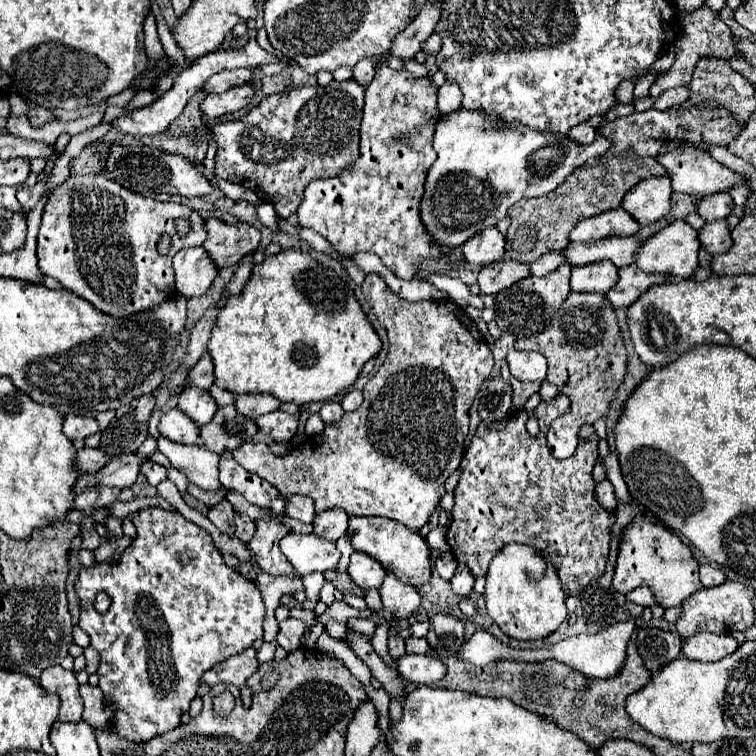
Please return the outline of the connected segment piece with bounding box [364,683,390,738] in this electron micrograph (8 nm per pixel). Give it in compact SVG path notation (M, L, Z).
M370 683L368 687L364 687L368 697L376 705L378 711L382 736L386 738L389 729L389 702L390 696L383 689L374 689Z

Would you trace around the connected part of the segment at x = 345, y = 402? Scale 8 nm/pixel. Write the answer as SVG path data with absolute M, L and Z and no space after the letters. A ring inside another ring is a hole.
M352 389L342 399L342 409L344 411L356 411L360 407L360 403L362 403L362 393L358 389Z

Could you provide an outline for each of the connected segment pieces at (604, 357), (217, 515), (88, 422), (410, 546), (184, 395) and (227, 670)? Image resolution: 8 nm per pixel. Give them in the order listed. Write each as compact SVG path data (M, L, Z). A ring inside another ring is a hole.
M572 291L564 305L556 311L550 327L544 333L516 341L516 349L542 353L548 361L546 381L558 387L558 391L572 401L570 411L556 419L548 429L550 453L556 459L568 459L578 447L580 427L608 415L610 403L616 397L616 389L624 383L628 373L628 355L614 309L608 305L606 295Z
M224 499L220 505L214 507L214 511L208 511L208 519L226 535L234 535L234 509Z
M74 413L66 415L64 421L64 433L74 441L74 439L86 439L94 433L98 433L98 423L94 417L78 417Z
M350 517L348 535L356 551L364 551L378 559L384 569L392 571L402 583L410 583L414 587L422 587L430 583L432 563L430 563L430 547L424 537L416 531L404 527L402 523L390 521L386 517Z
M188 387L178 395L178 409L184 411L190 419L194 419L202 427L214 417L218 405L214 403L212 395L206 389Z
M256 649L242 651L240 655L226 659L224 663L216 663L210 671L206 671L200 679L200 683L206 685L216 685L216 683L232 683L236 687L244 687L246 679L256 671L258 661L256 661Z

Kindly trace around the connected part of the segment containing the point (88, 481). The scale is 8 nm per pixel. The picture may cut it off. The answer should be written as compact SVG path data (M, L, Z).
M136 453L132 455L120 455L108 463L108 467L100 469L100 473L84 473L78 483L76 483L76 493L82 493L86 485L110 485L110 487L132 487L138 479L140 467L146 461L146 457L138 457Z

